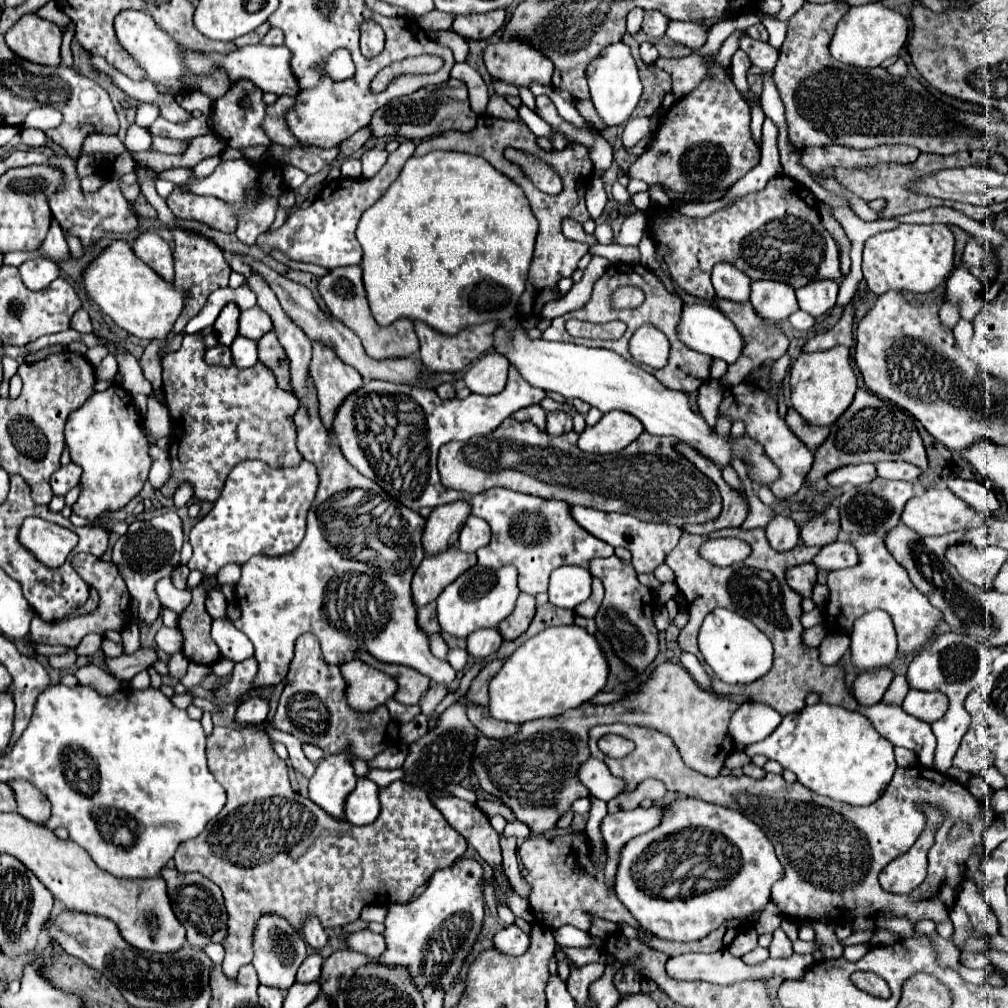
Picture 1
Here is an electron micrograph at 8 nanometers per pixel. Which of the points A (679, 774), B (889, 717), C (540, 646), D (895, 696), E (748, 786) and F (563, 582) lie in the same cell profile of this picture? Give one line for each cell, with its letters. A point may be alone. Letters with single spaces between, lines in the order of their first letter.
A E
B
C
D
F

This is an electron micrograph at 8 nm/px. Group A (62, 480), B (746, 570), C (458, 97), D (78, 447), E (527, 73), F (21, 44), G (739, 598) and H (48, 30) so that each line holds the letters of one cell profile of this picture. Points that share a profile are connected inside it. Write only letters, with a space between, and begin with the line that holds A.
A
B G
C
D
E
F H

